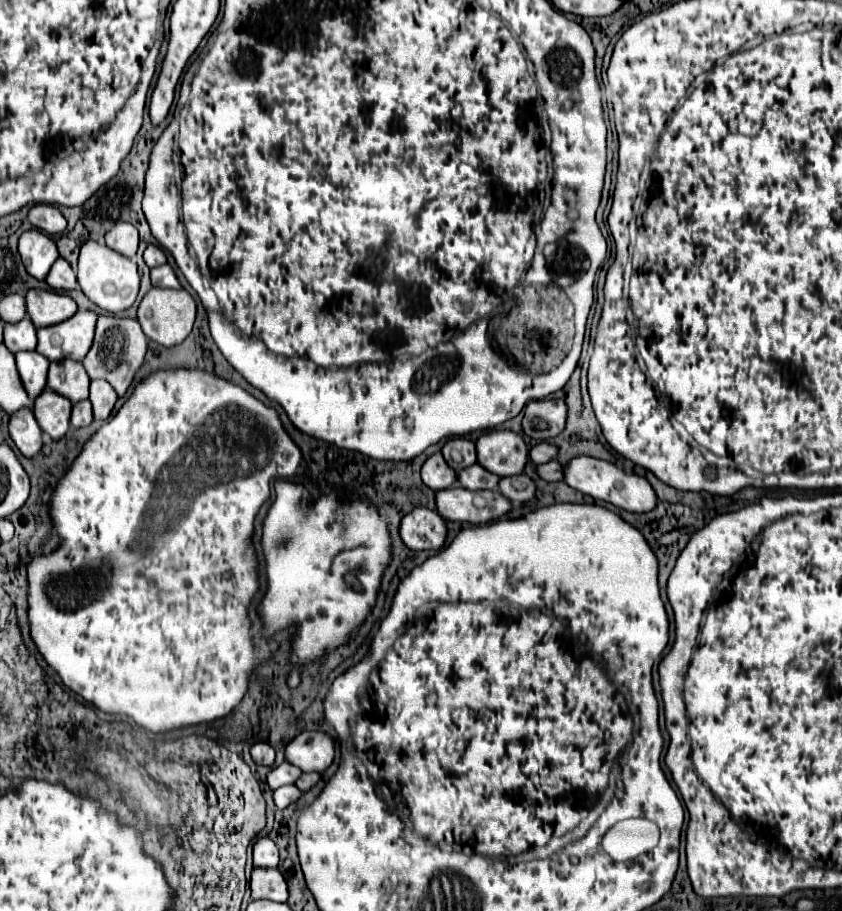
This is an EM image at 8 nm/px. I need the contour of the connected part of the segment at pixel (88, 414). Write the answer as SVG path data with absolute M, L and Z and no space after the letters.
M88 400L78 402L72 406L72 426L74 428L82 428L82 426L90 426L92 422L92 406Z

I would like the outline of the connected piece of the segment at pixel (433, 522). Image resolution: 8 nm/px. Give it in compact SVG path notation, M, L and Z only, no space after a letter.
M416 508L402 518L400 536L410 550L440 550L446 542L446 522L434 510Z

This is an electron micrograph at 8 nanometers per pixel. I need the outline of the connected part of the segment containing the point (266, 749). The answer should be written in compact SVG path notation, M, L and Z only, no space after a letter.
M256 742L250 750L252 754L252 760L256 764L262 764L262 766L272 766L274 764L274 748L266 742Z

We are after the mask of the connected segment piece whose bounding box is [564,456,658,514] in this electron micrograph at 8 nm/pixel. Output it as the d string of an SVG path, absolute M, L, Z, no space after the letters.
M578 456L578 458L570 460L570 464L566 466L564 482L568 486L572 486L574 490L580 490L586 496L610 502L616 508L622 508L622 510L628 510L628 512L638 512L638 514L648 512L658 504L656 492L654 492L654 488L650 486L650 482L644 476L628 474L622 468L618 468L616 464L612 464L612 462L590 458L590 456Z

